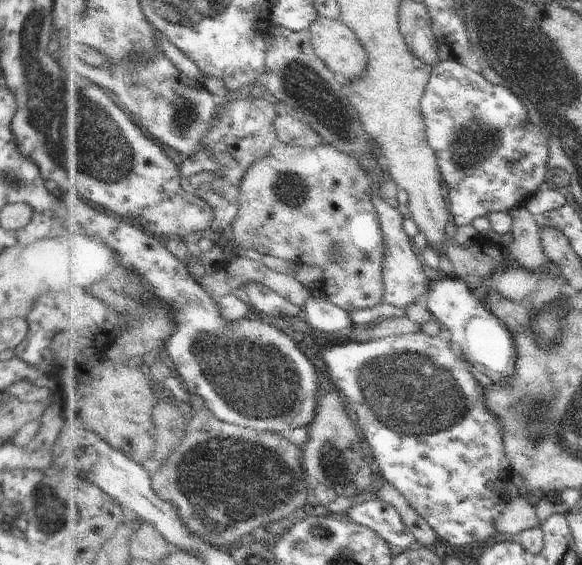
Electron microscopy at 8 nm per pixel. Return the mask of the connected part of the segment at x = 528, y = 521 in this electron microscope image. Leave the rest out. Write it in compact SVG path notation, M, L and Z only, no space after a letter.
M512 497L504 513L497 521L497 527L502 534L518 536L522 531L538 527L543 524L537 519L535 508L522 497Z

